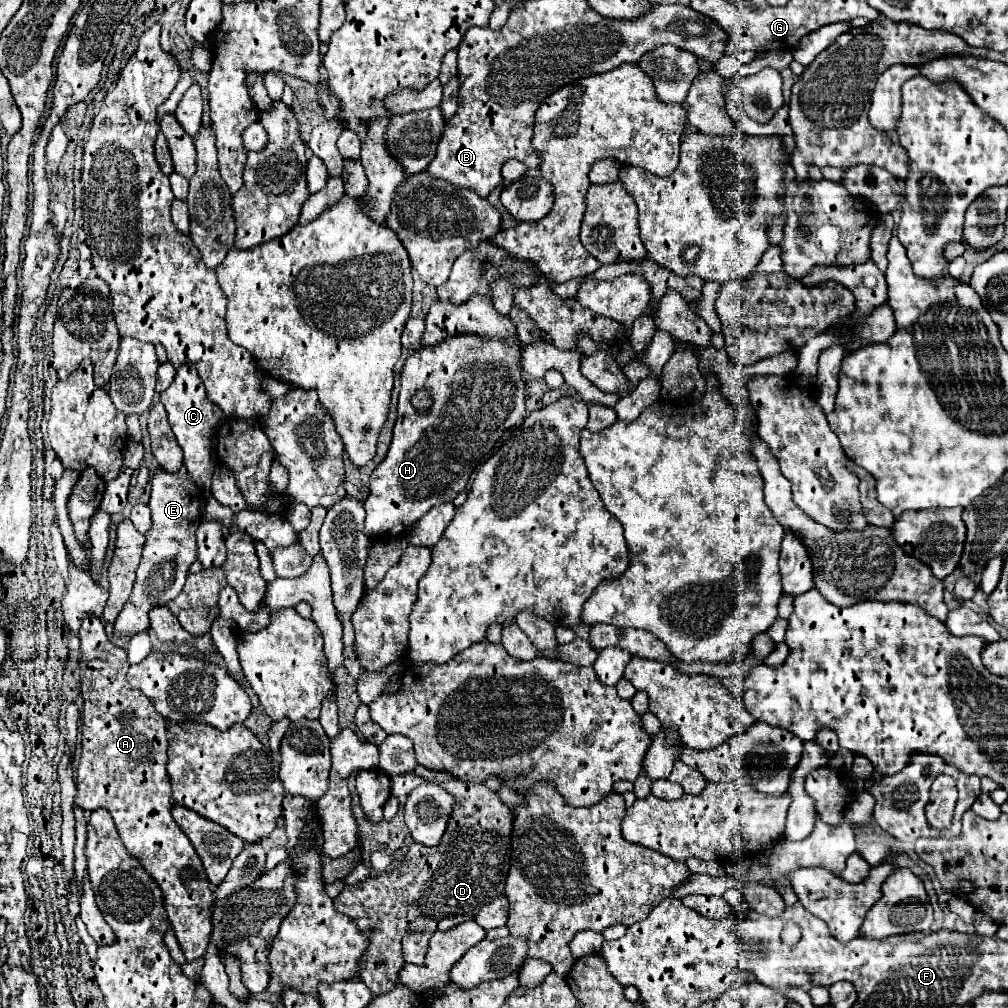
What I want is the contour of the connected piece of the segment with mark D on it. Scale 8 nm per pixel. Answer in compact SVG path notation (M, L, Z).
M448 781L442 783L442 787L456 799L456 811L452 811L444 839L436 847L412 843L410 853L406 853L394 871L346 885L334 899L334 907L340 913L356 919L358 927L368 933L374 943L382 943L372 945L368 959L364 959L362 981L372 995L388 993L400 983L400 969L406 965L400 943L404 935L414 931L448 931L474 919L486 903L504 893L510 869L510 807L486 785Z

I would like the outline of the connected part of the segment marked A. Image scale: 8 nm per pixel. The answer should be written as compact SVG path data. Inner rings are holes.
M84 615L82 627L78 631L80 643L88 647L80 647L80 679L82 679L82 697L84 697L84 711L82 711L82 759L76 771L78 777L78 795L74 803L86 811L94 811L104 807L110 811L116 829L120 833L122 843L126 849L140 861L140 865L156 879L164 893L164 905L168 919L172 923L174 935L186 955L188 961L200 959L210 943L212 935L212 905L214 893L210 889L210 881L202 867L200 857L196 855L192 843L182 833L182 829L172 819L172 795L170 795L170 779L166 773L166 721L156 709L152 707L150 699L140 691L132 689L126 681L128 661L126 651L120 647L112 647L108 643L108 635L104 625L94 615Z

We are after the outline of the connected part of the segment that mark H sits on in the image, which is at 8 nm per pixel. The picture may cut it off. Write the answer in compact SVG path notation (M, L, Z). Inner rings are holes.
M456 335L454 339L424 347L406 359L400 373L398 419L394 425L392 443L384 461L370 475L370 495L364 503L366 537L402 537L408 527L412 527L412 523L426 515L434 505L454 501L456 495L466 489L468 479L476 469L476 461L488 457L502 433L524 419L526 379L520 371L520 363L516 363L516 355L520 355L520 343L496 343L476 335ZM418 391L428 391L432 395L432 407L424 413L414 409L410 403L412 395Z

